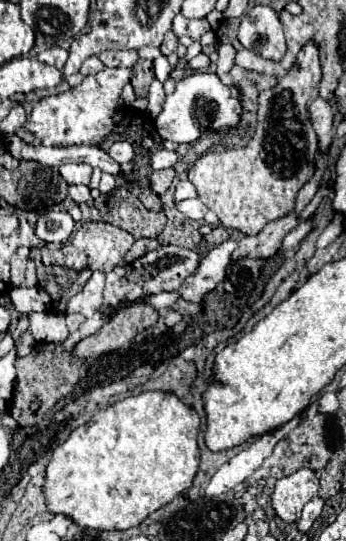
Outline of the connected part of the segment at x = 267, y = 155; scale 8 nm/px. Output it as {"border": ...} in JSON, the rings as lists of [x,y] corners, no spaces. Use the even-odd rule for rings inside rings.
{"border":[[[309,41],[297,55],[293,69],[289,69],[283,77],[279,77],[273,89],[259,93],[257,129],[251,141],[239,149],[205,153],[191,167],[189,181],[197,187],[199,199],[211,211],[215,211],[215,215],[225,227],[239,229],[245,235],[257,235],[269,221],[275,221],[277,217],[285,217],[285,213],[291,213],[295,209],[295,197],[301,185],[305,185],[305,181],[309,181],[309,177],[313,177],[315,173],[315,153],[319,147],[317,147],[317,135],[311,129],[309,103],[319,95],[319,81],[321,81],[319,49],[315,41]]]}

